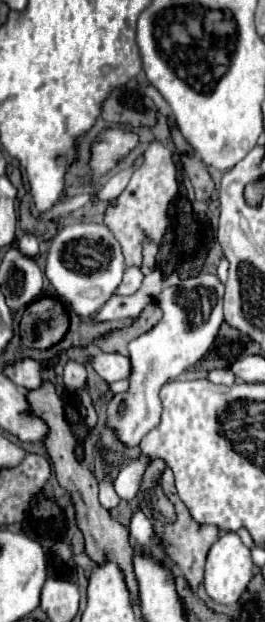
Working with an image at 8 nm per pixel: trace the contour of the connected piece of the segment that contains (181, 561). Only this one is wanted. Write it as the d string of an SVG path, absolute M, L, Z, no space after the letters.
M169 468L163 470L163 474L161 474L161 478L159 478L157 484L159 484L161 490L165 492L165 496L173 502L175 512L177 512L177 520L175 520L173 524L167 524L167 526L163 528L163 532L159 534L161 548L163 548L165 556L167 556L167 560L169 560L171 564L175 564L175 566L181 570L181 574L185 576L189 588L191 588L193 592L197 592L199 584L203 582L203 568L205 568L207 550L209 550L211 544L219 538L219 528L215 528L215 526L199 526L199 524L189 516L189 510L185 508L185 504L183 504L183 502L179 500L179 496L177 496L177 490L175 490L175 484L173 484L173 472L171 472Z

